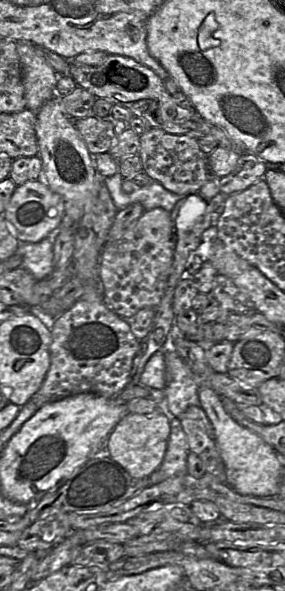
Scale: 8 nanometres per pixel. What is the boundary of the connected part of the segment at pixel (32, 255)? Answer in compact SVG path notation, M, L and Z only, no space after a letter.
M48 235L39 242L20 242L16 252L22 256L21 268L30 272L37 280L51 274L54 268L53 236Z

